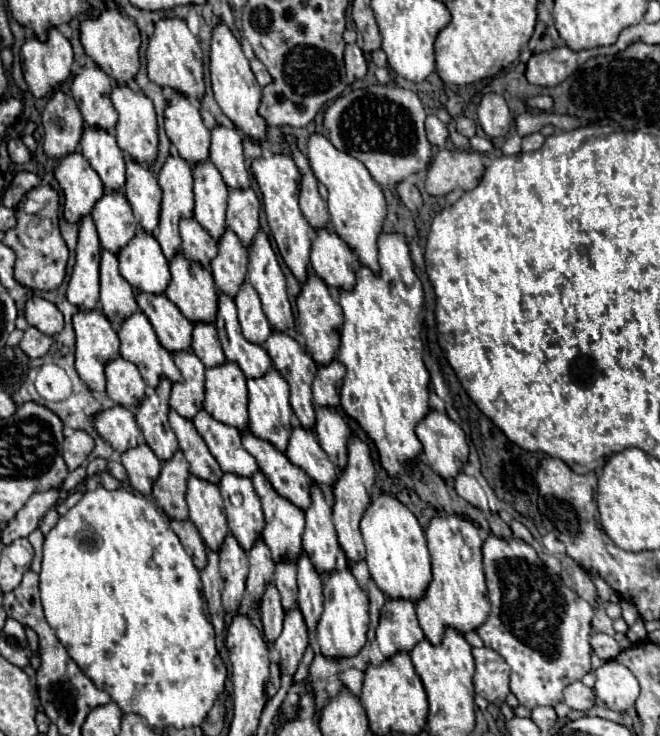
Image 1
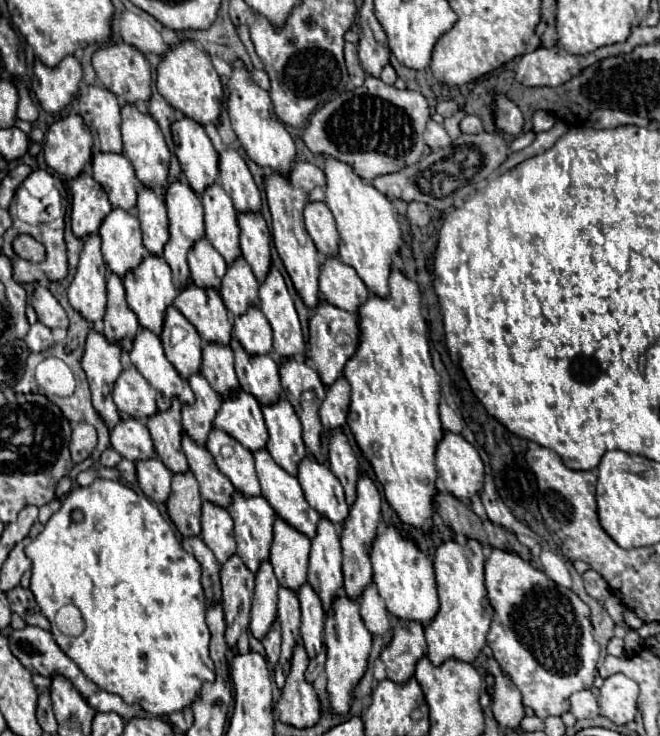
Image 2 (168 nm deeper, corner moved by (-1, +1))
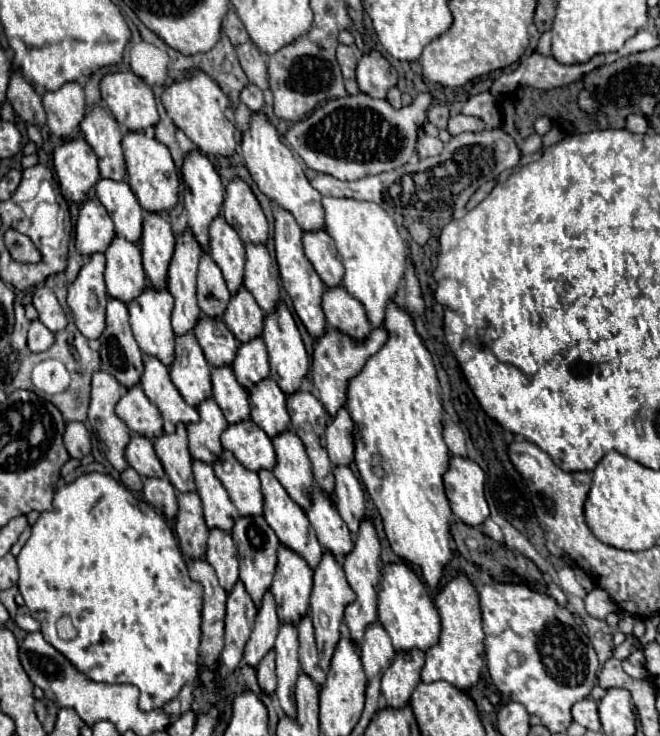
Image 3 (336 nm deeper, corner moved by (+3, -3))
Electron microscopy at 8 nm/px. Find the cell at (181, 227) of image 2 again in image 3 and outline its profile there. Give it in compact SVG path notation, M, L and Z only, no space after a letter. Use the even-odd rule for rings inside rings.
M187 229L183 235L177 235L177 247L169 267L167 289L175 299L173 309L173 331L175 335L185 335L195 329L203 313L197 305L197 291L195 291L195 275L201 257L201 247L193 239L191 231Z

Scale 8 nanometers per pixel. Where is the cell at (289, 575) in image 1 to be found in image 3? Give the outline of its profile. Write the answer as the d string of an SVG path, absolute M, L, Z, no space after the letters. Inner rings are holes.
M283 623L277 635L275 653L277 653L277 697L287 717L295 719L295 683L299 677L299 659L297 659L297 629L295 625Z

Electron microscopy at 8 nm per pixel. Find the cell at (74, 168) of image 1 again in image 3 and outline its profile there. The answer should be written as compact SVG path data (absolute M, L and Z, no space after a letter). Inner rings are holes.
M87 199L75 223L75 247L83 257L91 257L93 253L105 253L115 237L113 221L107 209L95 199Z

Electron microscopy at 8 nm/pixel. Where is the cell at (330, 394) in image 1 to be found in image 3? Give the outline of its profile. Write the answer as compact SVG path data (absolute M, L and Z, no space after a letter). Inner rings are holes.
M339 409L337 417L331 419L327 425L327 453L333 463L333 467L339 465L351 465L355 455L355 443L353 443L353 421L347 413L347 409Z

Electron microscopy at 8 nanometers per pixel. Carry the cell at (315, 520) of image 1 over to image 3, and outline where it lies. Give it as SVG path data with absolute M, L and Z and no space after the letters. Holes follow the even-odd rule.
M325 551L319 567L315 569L313 593L311 593L311 621L315 627L315 641L319 647L319 665L323 671L329 671L331 655L335 653L335 647L341 639L341 623L343 623L345 607L347 607L347 603L353 603L353 601L355 601L355 593L351 591L351 587L345 579L341 563L331 553Z

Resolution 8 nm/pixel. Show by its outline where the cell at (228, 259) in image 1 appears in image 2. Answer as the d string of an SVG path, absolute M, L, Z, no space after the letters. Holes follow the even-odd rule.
M239 255L229 267L225 277L221 279L219 295L225 303L225 307L237 317L243 315L249 305L257 305L259 281L253 275L249 263Z

